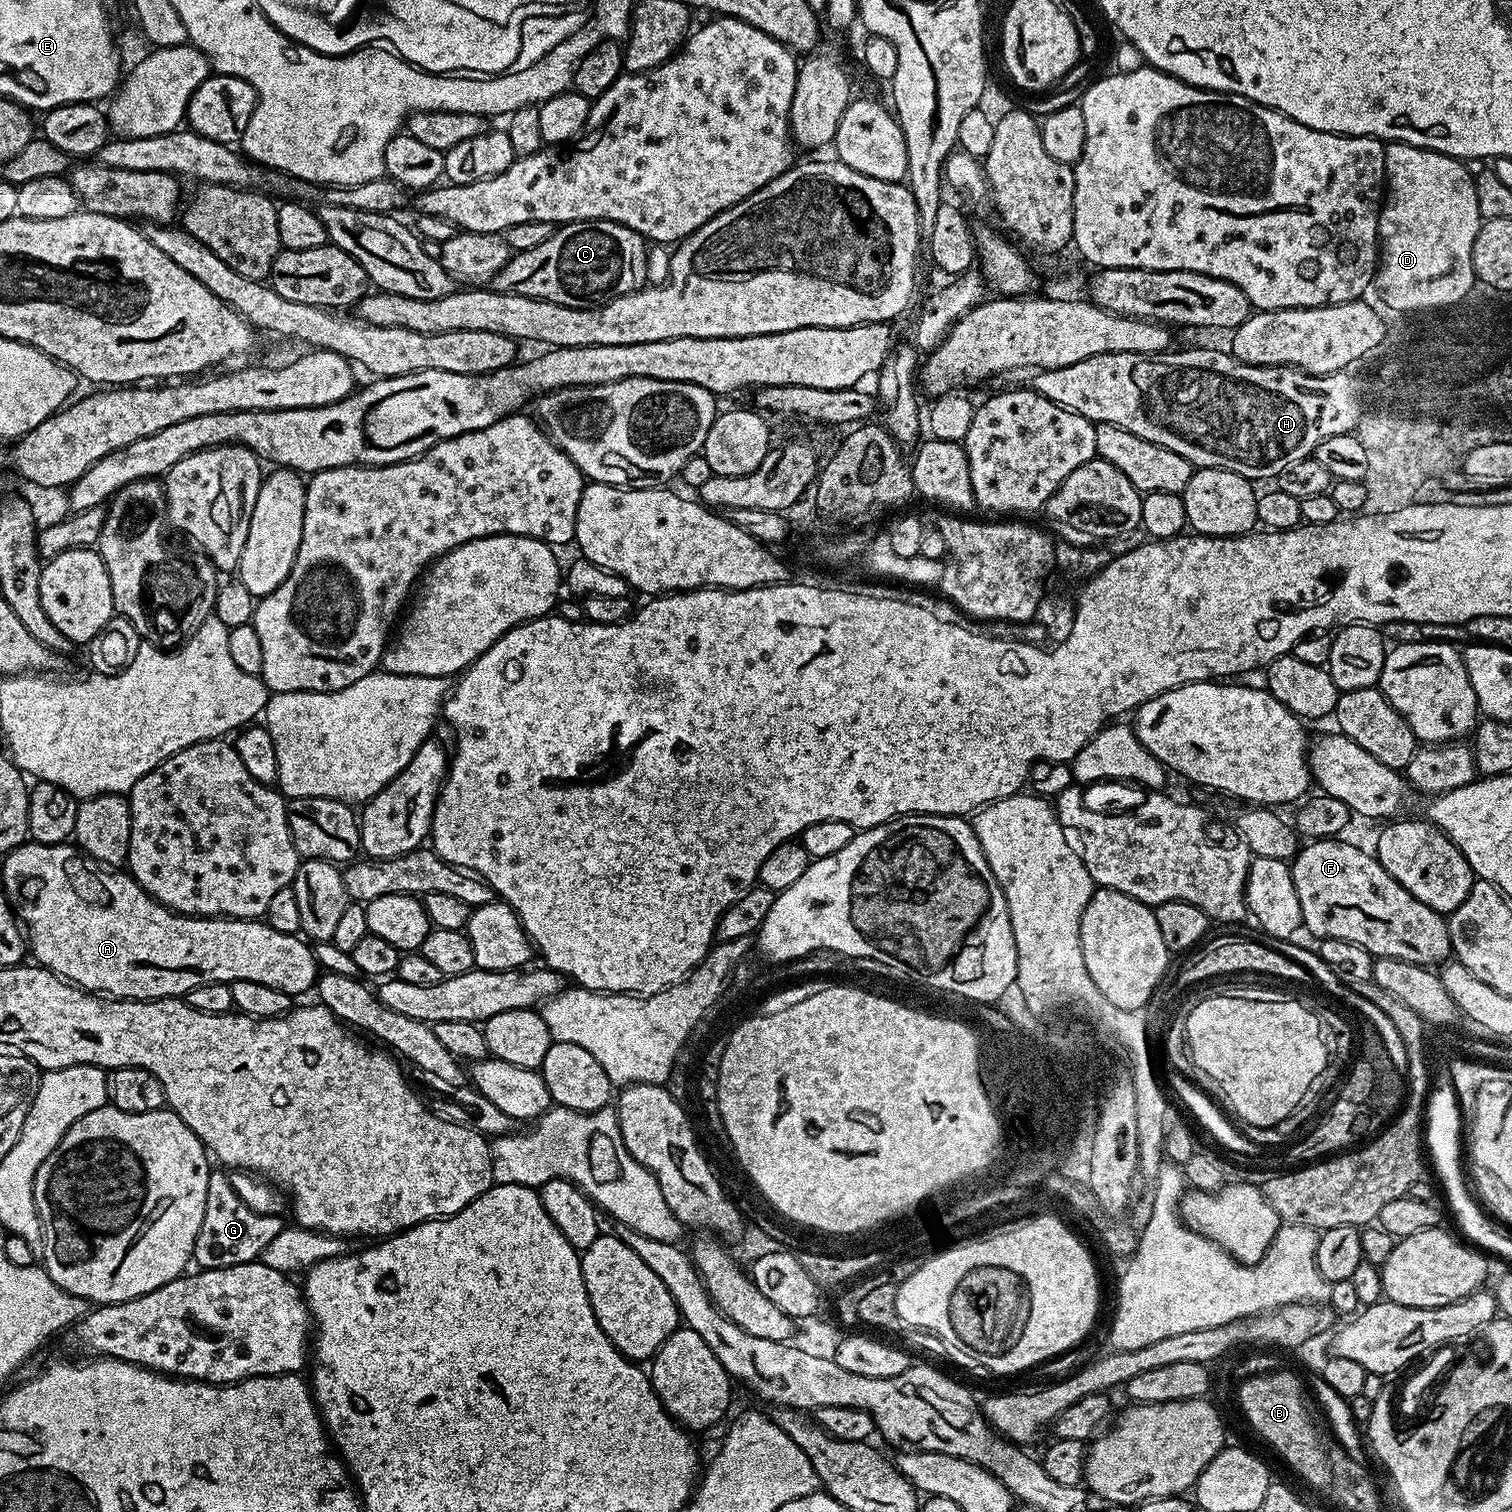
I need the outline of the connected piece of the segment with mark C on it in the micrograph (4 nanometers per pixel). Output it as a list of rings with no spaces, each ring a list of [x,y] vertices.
[[[574,220],[570,224],[561,224],[550,234],[550,238],[546,238],[546,242],[542,242],[539,246],[534,246],[534,250],[526,250],[525,252],[517,252],[506,262],[506,266],[502,266],[499,274],[492,279],[490,285],[491,291],[505,292],[506,294],[522,294],[526,298],[538,298],[546,302],[554,302],[558,306],[570,306],[571,308],[598,308],[602,304],[608,303],[609,300],[625,296],[636,291],[637,288],[645,287],[647,278],[647,262],[645,260],[646,241],[634,230],[630,230],[626,226],[622,226],[613,220]]]

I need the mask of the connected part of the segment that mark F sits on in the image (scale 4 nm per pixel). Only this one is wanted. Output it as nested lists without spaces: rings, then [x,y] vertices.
[[[1333,838],[1331,840],[1313,840],[1305,843],[1300,851],[1296,853],[1295,858],[1290,862],[1292,877],[1294,878],[1294,890],[1298,894],[1298,906],[1302,906],[1302,918],[1304,919],[1303,927],[1308,928],[1308,932],[1315,938],[1320,940],[1345,940],[1346,942],[1354,942],[1358,946],[1362,946],[1367,952],[1371,952],[1373,957],[1379,958],[1389,956],[1395,960],[1405,960],[1411,964],[1422,964],[1425,966],[1440,966],[1445,963],[1453,955],[1452,939],[1448,933],[1448,921],[1445,913],[1436,912],[1430,906],[1426,906],[1426,902],[1418,902],[1418,898],[1414,898],[1408,891],[1390,875],[1380,861],[1376,859],[1371,851],[1363,852],[1356,844],[1347,844],[1344,838]]]

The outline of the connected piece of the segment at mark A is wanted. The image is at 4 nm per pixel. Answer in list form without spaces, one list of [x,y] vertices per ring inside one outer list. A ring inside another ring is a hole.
[[[25,842],[19,848],[15,848],[13,852],[7,853],[3,860],[4,888],[2,888],[2,892],[3,895],[8,897],[9,901],[14,902],[18,909],[19,919],[26,929],[26,944],[30,949],[30,956],[36,959],[33,961],[39,967],[49,968],[56,976],[67,980],[68,983],[83,988],[85,992],[103,994],[105,997],[121,1000],[171,1000],[187,997],[191,988],[206,986],[210,982],[232,985],[235,980],[245,980],[246,982],[262,982],[262,986],[270,986],[274,990],[282,990],[287,996],[299,998],[303,992],[311,993],[316,987],[318,963],[313,949],[299,935],[282,934],[278,930],[274,930],[267,922],[261,922],[259,919],[230,920],[215,916],[182,916],[179,912],[173,912],[165,904],[160,904],[153,896],[148,895],[147,890],[127,871],[113,870],[111,867],[102,866],[99,860],[85,854],[75,843],[38,844]]]

